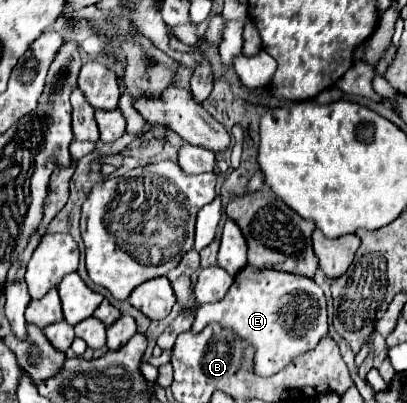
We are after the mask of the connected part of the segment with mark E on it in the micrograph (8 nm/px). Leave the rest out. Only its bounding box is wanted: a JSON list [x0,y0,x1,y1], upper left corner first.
[192,265,328,377]

